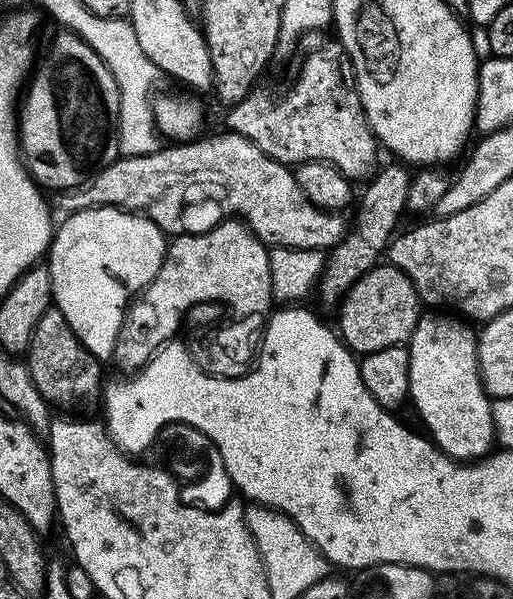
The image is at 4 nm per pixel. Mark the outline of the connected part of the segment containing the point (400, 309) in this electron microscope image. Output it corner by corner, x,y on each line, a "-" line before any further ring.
381,262
376,268
367,270
367,274
363,274
359,282
347,290
339,311
336,331
354,353
364,354
396,344
408,345
417,320
423,315
423,305
408,274
394,264

